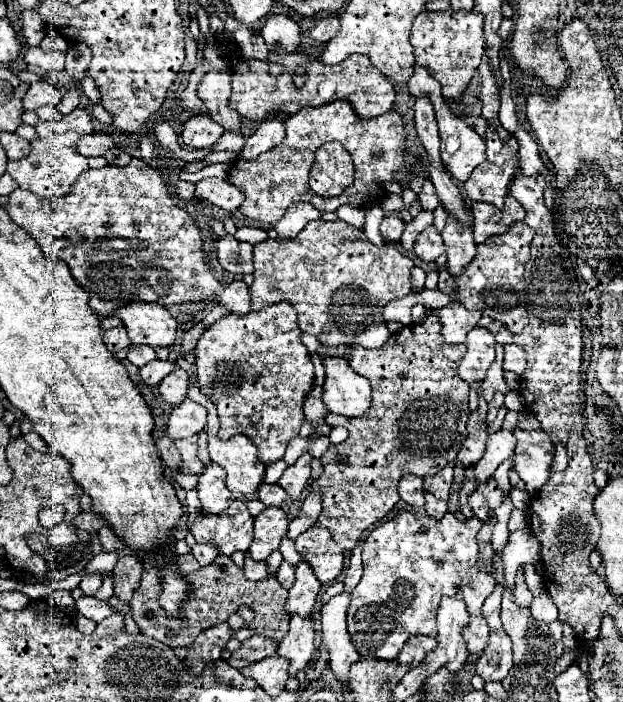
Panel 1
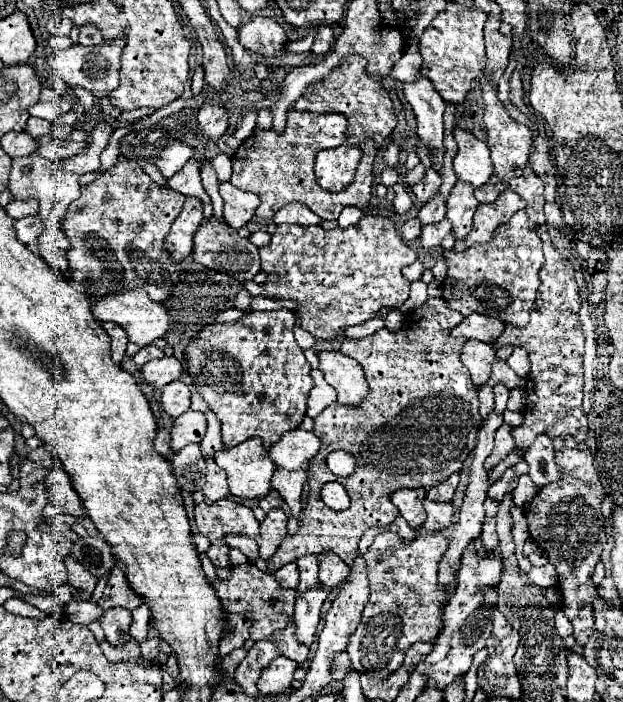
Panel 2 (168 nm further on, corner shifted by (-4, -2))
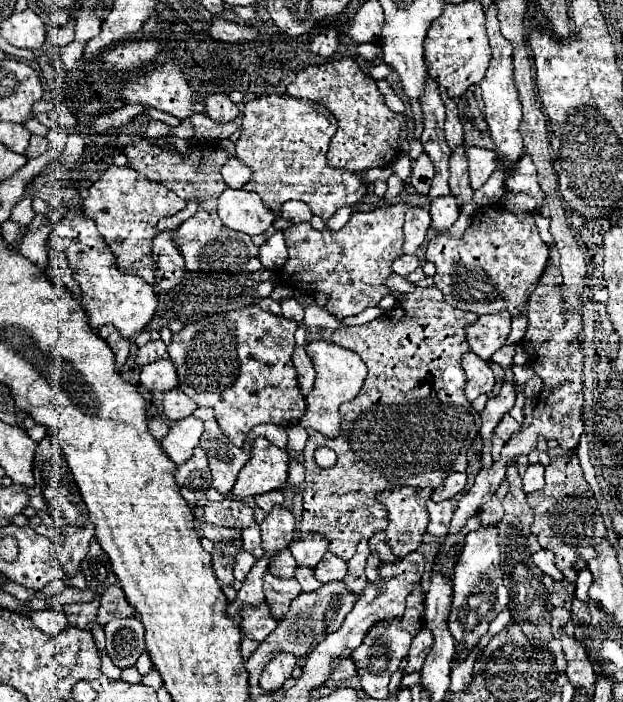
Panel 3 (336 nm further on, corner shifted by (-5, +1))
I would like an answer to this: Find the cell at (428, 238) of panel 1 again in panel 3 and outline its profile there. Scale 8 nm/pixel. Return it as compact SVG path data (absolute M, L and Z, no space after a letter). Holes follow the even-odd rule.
M453 194L437 198L437 202L431 202L431 218L433 218L433 228L439 232L445 232L457 218L459 218L459 206Z

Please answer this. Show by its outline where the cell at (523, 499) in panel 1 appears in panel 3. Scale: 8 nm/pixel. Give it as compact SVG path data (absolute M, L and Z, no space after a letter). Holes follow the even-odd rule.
M531 464L527 468L527 472L523 474L523 490L525 492L541 490L541 486L543 486L543 474L545 474L545 466L543 464Z

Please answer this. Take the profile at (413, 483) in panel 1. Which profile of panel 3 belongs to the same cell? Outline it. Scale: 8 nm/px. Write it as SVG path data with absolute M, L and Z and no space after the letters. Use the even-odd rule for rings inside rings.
M391 488L391 502L381 502L387 510L387 522L389 522L389 526L385 528L387 546L393 550L397 560L405 558L409 552L415 552L421 546L423 534L429 524L429 512L425 504L431 492L433 492L431 488Z

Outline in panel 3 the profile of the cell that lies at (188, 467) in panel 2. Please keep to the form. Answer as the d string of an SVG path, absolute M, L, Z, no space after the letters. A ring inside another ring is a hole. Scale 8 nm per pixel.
M195 448L193 456L177 468L175 482L181 488L181 494L187 500L189 508L195 508L199 500L205 498L205 490L211 488L211 470L201 448Z

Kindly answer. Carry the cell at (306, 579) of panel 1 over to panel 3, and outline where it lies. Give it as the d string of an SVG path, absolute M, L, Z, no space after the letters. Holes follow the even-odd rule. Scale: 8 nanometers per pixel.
M305 534L297 538L289 550L293 552L293 558L299 566L315 568L317 562L323 558L323 554L329 550L329 540L321 534Z

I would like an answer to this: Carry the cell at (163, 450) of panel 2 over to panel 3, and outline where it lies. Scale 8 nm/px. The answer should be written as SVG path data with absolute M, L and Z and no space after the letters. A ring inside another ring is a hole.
M151 418L151 420L149 420L149 432L153 434L155 440L161 440L161 438L169 432L169 426L167 426L167 422L163 422L161 418Z

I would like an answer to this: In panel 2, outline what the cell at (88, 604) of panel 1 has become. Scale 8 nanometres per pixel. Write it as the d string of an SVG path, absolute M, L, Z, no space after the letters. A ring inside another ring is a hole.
M120 607L106 609L106 611L102 611L100 623L102 623L102 629L106 633L106 639L112 645L120 645L120 643L130 639L128 627L132 623L132 615L128 609L120 609Z

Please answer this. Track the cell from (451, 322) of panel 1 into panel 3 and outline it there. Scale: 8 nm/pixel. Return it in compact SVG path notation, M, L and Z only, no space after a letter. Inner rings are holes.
M501 310L497 314L481 316L475 324L467 328L467 342L471 350L481 358L489 360L505 342L511 332L511 314Z

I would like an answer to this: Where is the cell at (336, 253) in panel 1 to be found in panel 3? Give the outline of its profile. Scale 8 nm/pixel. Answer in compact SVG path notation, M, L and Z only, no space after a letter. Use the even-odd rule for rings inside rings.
M405 202L377 208L371 212L353 212L349 222L337 230L315 230L309 222L293 224L285 230L289 250L287 264L277 270L283 286L295 286L305 292L325 292L329 296L327 312L337 318L347 318L363 312L389 294L385 280L391 276L391 264L403 250L403 216Z

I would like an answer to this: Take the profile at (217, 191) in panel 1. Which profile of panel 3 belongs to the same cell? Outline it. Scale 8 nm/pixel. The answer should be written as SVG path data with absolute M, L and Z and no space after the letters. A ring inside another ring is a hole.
M227 188L217 202L217 212L223 224L231 230L245 232L249 236L265 234L275 222L275 214L265 208L255 192Z

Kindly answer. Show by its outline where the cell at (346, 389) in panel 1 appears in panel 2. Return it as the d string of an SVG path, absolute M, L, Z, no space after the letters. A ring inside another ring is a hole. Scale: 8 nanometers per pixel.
M322 351L318 357L326 383L330 383L338 393L338 403L352 407L360 405L368 395L362 367L340 351Z

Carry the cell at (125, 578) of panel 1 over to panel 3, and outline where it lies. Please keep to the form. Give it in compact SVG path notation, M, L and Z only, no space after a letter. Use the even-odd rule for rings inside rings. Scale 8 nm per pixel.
M111 586L109 590L103 592L101 604L97 610L97 622L105 626L113 618L127 618L133 616L133 608L129 608L129 602L125 600L125 594L119 586Z

